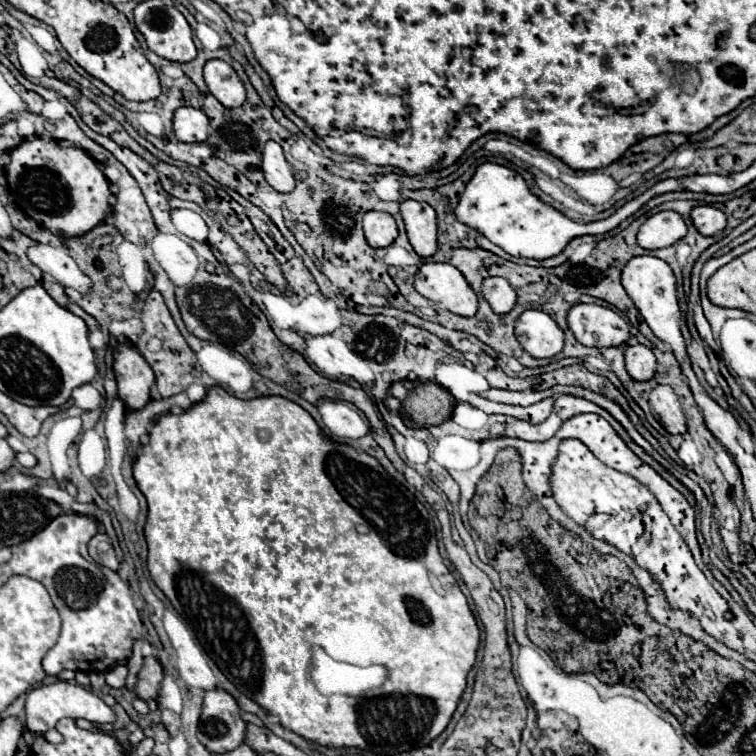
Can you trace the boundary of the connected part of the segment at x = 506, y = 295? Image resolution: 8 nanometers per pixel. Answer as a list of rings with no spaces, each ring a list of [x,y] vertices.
[[[485,278],[483,292],[495,314],[507,314],[517,304],[517,294],[505,278]]]

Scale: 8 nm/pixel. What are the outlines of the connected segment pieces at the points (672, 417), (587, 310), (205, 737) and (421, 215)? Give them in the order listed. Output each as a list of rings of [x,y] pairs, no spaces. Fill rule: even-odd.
[[[655,386],[649,396],[649,406],[653,416],[665,426],[669,434],[685,434],[687,432],[687,420],[681,410],[681,404],[675,396],[675,392],[669,386]]]
[[[573,304],[567,326],[583,346],[619,346],[629,340],[627,322],[611,308],[599,304]]]
[[[221,688],[209,690],[203,702],[197,740],[211,752],[231,752],[245,740],[245,722],[231,694]]]
[[[401,202],[401,216],[407,238],[421,258],[431,258],[437,250],[437,216],[427,202]]]

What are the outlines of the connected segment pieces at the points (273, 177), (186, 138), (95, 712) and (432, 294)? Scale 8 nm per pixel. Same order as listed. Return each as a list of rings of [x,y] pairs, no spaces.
[[[277,142],[265,144],[263,158],[261,158],[261,170],[263,170],[269,186],[275,188],[277,192],[291,192],[295,188],[293,168],[285,160],[283,148]]]
[[[183,106],[173,114],[173,132],[179,142],[205,142],[209,136],[209,118],[203,110]]]
[[[57,680],[49,686],[37,686],[33,688],[29,694],[27,694],[27,704],[25,704],[25,724],[27,724],[27,730],[33,730],[33,732],[47,732],[51,728],[55,728],[55,724],[61,720],[61,718],[85,718],[85,720],[91,720],[91,722],[97,722],[97,724],[107,724],[107,722],[115,722],[115,712],[89,688],[85,686],[79,686],[79,684],[71,684],[71,682],[63,682],[63,680]]]
[[[425,262],[415,274],[415,290],[431,302],[443,304],[459,316],[477,312],[477,296],[455,266],[445,262]]]

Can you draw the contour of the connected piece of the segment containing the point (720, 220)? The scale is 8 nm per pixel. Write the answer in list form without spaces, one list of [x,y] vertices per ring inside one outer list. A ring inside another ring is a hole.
[[[697,206],[691,212],[691,222],[703,236],[715,236],[727,226],[727,218],[713,206]]]

